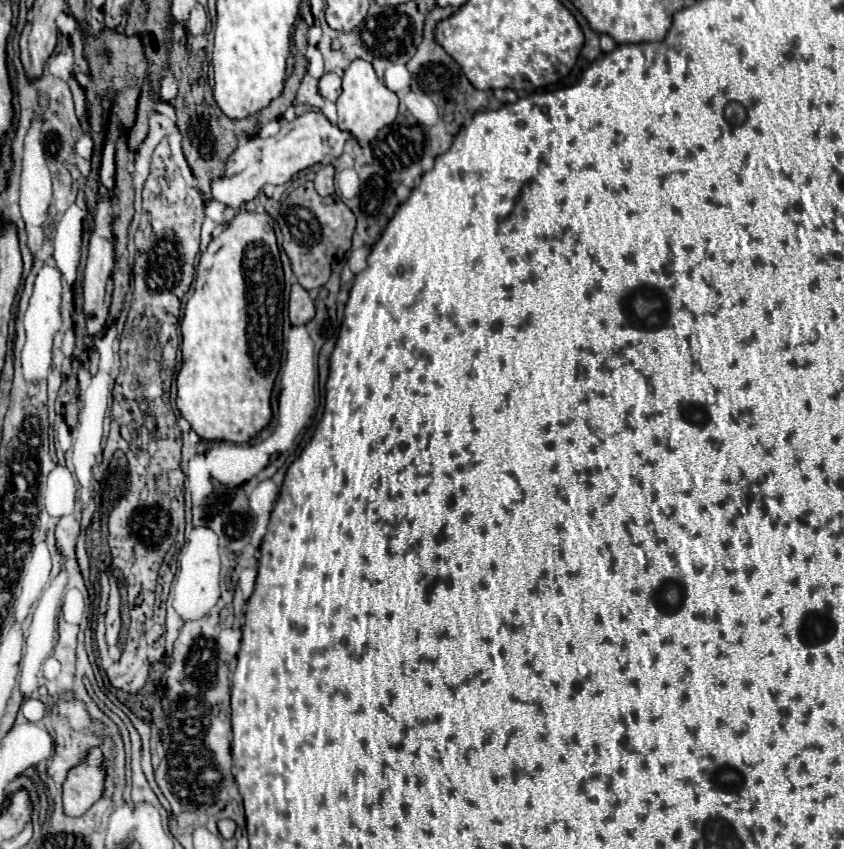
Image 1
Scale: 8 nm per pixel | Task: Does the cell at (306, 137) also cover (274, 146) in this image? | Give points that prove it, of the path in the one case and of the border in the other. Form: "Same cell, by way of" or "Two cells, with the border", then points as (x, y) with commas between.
Same cell, by way of (292, 147)

